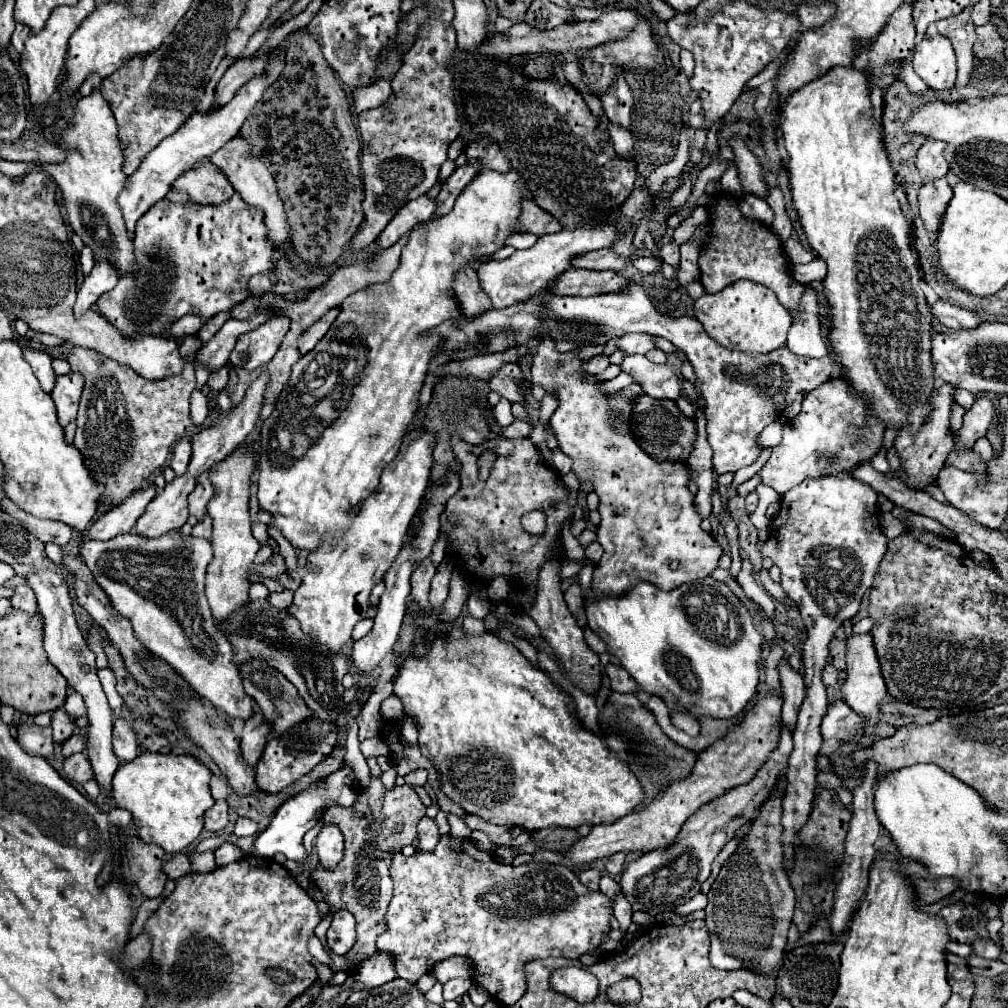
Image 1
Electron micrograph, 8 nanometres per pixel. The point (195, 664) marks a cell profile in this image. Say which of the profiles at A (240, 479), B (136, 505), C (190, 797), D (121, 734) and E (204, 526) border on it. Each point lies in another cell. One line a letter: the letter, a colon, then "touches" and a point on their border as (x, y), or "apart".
A: touches (204, 582)
B: touches (109, 539)
C: apart
D: apart
E: touches (200, 537)

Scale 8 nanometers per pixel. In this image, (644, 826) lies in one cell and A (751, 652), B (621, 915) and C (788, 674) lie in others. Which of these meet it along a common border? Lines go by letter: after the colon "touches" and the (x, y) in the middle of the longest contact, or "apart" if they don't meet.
A: touches (751, 703)
B: apart
C: touches (781, 710)

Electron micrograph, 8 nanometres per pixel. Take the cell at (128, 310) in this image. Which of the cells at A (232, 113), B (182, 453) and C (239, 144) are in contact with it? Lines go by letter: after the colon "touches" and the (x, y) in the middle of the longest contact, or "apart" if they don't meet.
A: touches (147, 210)
B: apart
C: touches (264, 218)

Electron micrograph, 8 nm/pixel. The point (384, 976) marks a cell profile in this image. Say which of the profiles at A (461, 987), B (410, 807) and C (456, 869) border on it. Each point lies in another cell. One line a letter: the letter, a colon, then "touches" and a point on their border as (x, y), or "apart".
A: apart
B: touches (364, 960)
C: touches (390, 957)

